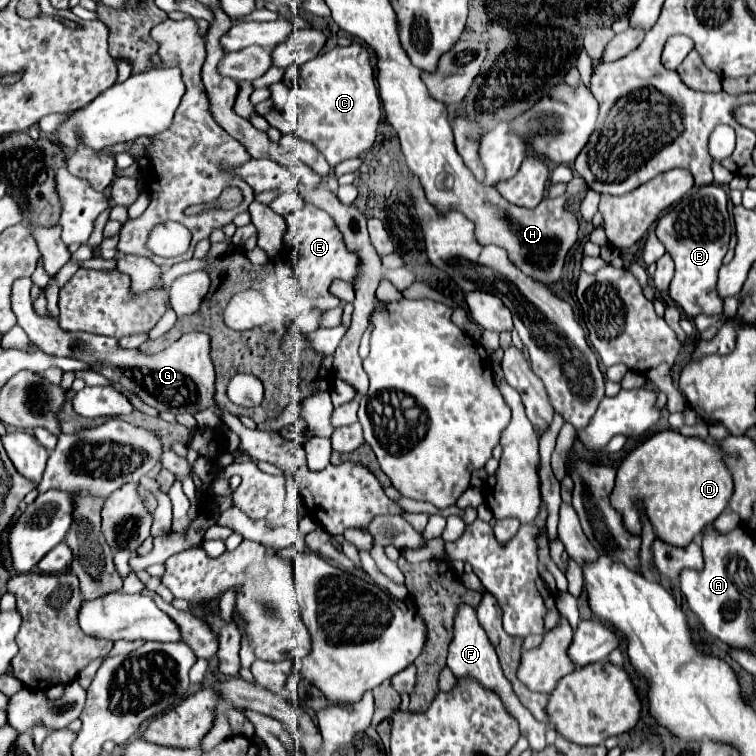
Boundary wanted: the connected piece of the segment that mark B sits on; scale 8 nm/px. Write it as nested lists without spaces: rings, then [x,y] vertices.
[[[716,184],[696,188],[676,202],[656,224],[656,236],[676,262],[676,274],[668,286],[668,296],[688,318],[696,318],[698,314],[720,314],[724,310],[724,300],[718,294],[716,282],[732,232],[726,200],[726,192]]]

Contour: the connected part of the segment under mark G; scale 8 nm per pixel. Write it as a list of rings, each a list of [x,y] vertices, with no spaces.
[[[20,278],[12,286],[12,310],[18,318],[18,324],[26,330],[28,338],[46,354],[52,356],[70,356],[92,364],[92,370],[106,376],[108,380],[120,378],[120,386],[132,390],[148,406],[156,410],[166,410],[172,414],[180,412],[198,412],[212,406],[214,396],[214,366],[210,360],[210,338],[204,332],[184,334],[164,352],[154,356],[140,354],[138,350],[122,350],[118,340],[108,336],[96,336],[88,332],[64,332],[54,318],[36,316],[30,300],[30,278]]]

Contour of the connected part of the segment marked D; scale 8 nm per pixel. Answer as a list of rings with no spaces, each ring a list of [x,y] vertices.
[[[664,430],[654,434],[650,440],[640,444],[636,450],[632,450],[624,462],[618,466],[618,476],[616,476],[616,488],[612,492],[612,506],[622,512],[624,516],[624,526],[640,534],[640,514],[634,508],[636,500],[644,500],[646,514],[656,530],[656,536],[662,538],[668,544],[674,546],[688,546],[702,530],[704,526],[712,524],[728,506],[732,492],[734,492],[734,476],[732,470],[726,466],[724,460],[724,450],[718,446],[716,440],[702,440],[698,436],[686,438],[676,430]]]

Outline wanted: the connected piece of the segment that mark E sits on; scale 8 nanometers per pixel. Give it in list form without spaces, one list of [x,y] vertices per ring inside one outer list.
[[[306,204],[304,210],[288,214],[286,224],[288,224],[288,230],[286,230],[284,242],[286,242],[286,246],[296,250],[294,266],[296,266],[302,294],[310,300],[310,304],[314,308],[336,308],[338,298],[334,298],[328,292],[328,286],[334,278],[352,282],[356,276],[356,268],[358,268],[358,256],[346,250],[344,242],[342,242],[342,234],[334,226],[334,220],[316,206]]]

